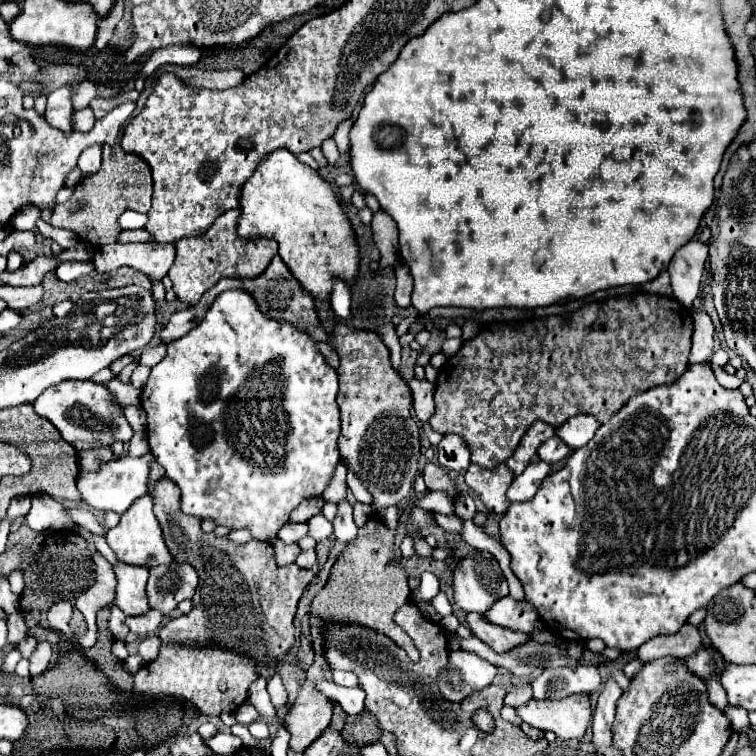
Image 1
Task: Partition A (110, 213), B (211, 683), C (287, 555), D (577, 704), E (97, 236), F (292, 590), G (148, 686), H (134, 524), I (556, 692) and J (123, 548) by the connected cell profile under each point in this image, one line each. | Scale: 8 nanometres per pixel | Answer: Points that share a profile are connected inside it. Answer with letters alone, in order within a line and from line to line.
A E
B G
C
D
F
H J
I

